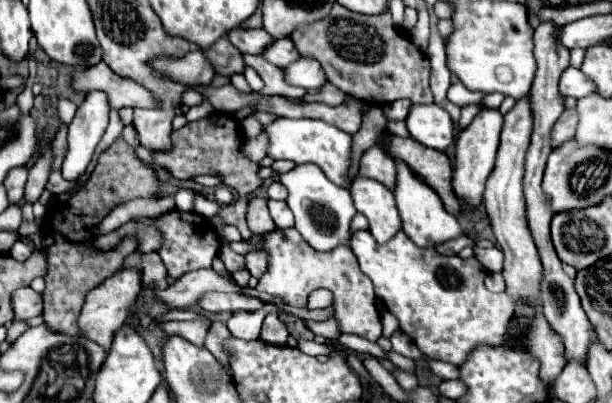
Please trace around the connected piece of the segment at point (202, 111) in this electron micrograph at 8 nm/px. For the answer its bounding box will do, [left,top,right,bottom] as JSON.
[186,97,216,121]

